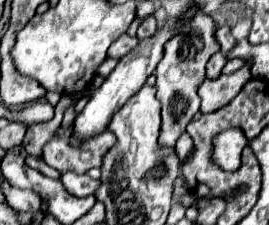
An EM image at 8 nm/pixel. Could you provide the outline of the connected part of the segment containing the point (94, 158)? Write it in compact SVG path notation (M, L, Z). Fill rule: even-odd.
M106 130L100 136L94 136L80 146L70 146L66 138L52 138L44 146L44 162L58 172L76 172L84 174L92 166L102 166L104 156L116 144L116 136Z

